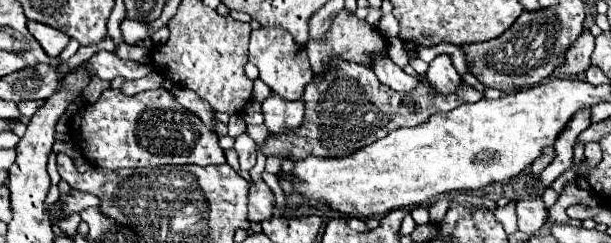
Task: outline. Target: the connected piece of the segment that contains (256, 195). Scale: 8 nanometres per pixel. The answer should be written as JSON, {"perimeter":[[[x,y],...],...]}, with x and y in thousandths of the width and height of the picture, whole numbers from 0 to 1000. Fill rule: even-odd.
{"perimeter":[[[417,675],[417,691],[411,700],[411,757],[408,757],[408,905],[424,914],[447,889],[447,823],[450,807],[444,774],[430,749],[424,675]]]}

